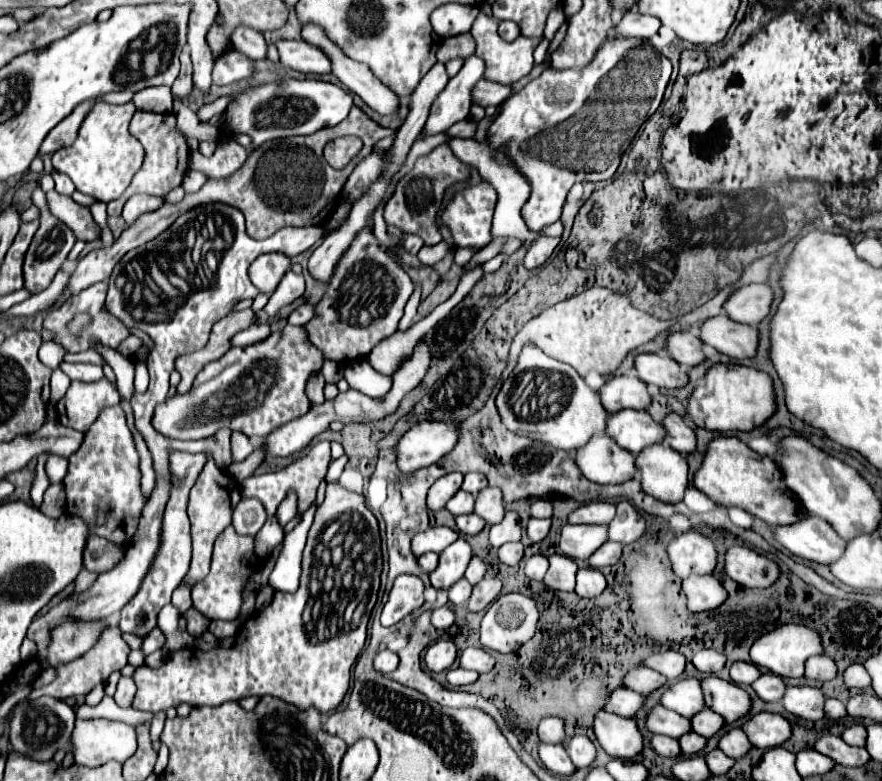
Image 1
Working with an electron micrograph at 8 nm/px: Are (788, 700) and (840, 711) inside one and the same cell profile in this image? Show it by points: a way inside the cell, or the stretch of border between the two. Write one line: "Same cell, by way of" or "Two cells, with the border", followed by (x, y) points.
Two cells, with the border (825, 719), (824, 705), (825, 700), (827, 698)

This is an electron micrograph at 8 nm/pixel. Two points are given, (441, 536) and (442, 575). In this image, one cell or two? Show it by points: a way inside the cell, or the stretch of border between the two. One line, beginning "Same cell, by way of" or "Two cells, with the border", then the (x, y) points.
Two cells, with the border (439, 554), (442, 553), (444, 549), (447, 549), (448, 545), (454, 543), (454, 541), (456, 541), (456, 539), (458, 539), (459, 536)

